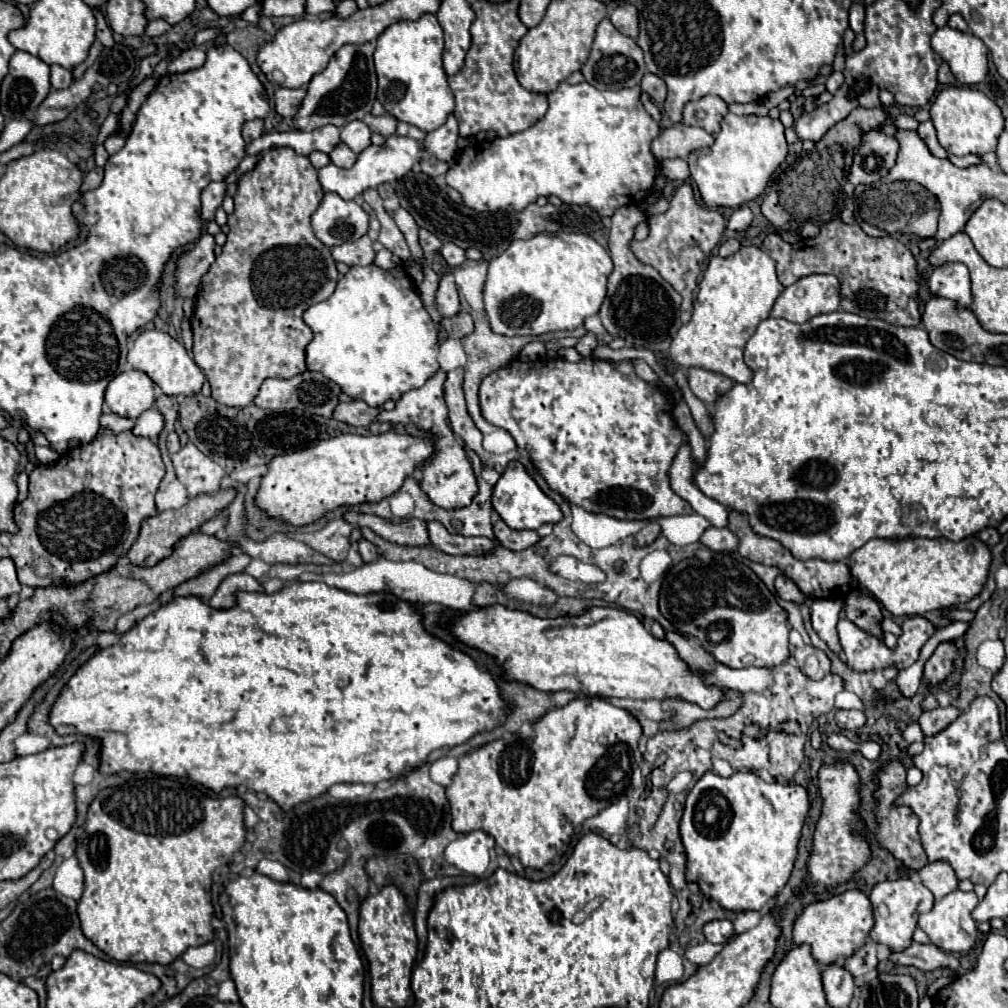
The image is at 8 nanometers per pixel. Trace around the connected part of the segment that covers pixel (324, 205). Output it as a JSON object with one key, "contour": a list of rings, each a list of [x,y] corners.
{"contour":[[[326,193],[312,215],[312,227],[324,245],[334,247],[366,235],[368,213],[356,201],[344,201],[336,193]]]}

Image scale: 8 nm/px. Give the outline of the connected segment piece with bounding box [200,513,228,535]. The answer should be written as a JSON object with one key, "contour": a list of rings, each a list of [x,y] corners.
{"contour":[[[220,513],[220,515],[212,517],[210,521],[206,521],[206,525],[202,525],[200,531],[202,531],[202,533],[208,533],[208,535],[214,535],[214,533],[218,533],[220,529],[224,529],[226,523],[228,523],[228,515],[226,515],[226,513]]]}

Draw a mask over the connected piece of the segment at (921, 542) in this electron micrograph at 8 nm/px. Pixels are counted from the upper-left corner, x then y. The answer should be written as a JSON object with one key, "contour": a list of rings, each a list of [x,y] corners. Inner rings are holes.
{"contour":[[[944,537],[872,539],[850,555],[852,575],[894,617],[924,615],[928,611],[968,603],[982,591],[990,563],[990,547],[978,537],[966,537],[962,541],[950,541]]]}

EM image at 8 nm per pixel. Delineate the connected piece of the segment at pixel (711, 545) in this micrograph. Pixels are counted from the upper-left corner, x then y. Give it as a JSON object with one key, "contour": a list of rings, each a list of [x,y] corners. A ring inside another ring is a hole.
{"contour":[[[710,527],[700,537],[700,543],[704,543],[712,551],[732,551],[738,547],[738,537],[726,527]]]}

